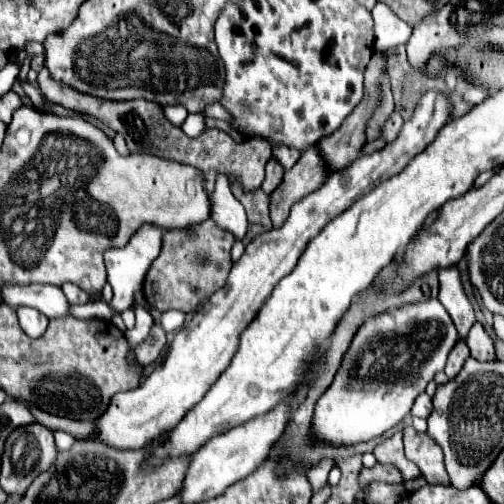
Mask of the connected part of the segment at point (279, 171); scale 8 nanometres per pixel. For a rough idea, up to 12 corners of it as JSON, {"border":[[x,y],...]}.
{"border":[[275,159],[267,163],[261,189],[269,195],[283,179],[283,165]]}

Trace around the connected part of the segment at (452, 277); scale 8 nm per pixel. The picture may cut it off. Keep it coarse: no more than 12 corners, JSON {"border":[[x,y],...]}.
{"border":[[457,265],[439,269],[439,297],[465,339],[475,311]]}

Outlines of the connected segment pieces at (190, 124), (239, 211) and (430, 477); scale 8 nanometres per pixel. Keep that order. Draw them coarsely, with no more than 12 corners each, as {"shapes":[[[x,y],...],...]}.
{"shapes":[[[201,113],[189,115],[181,125],[185,135],[197,137],[205,129]],[[225,175],[209,197],[211,221],[237,239],[247,233],[243,205]],[[403,429],[405,457],[429,485],[451,487],[439,443]]]}

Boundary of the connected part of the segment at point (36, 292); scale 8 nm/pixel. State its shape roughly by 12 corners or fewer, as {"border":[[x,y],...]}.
{"border":[[57,285],[7,287],[13,309],[27,305],[47,319],[69,315],[69,301]]}

